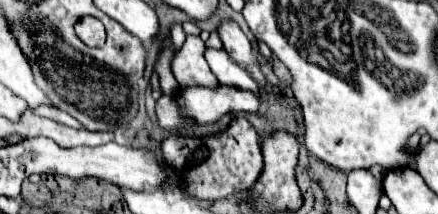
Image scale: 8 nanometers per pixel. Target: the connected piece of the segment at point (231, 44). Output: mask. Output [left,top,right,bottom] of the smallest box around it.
[205,20,267,88]

